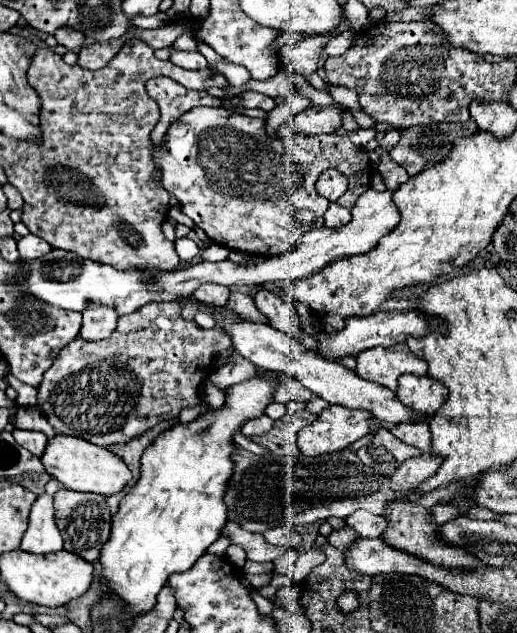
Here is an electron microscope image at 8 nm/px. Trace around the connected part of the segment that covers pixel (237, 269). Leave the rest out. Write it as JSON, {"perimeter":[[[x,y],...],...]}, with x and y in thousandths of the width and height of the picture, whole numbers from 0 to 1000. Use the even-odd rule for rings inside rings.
{"perimeter":[[[710,299],[687,321],[683,327],[683,349],[667,359],[652,362],[605,362],[590,368],[586,374],[574,378],[571,390],[563,390],[555,400],[532,403],[532,406],[489,406],[470,415],[451,415],[451,412],[424,412],[424,415],[400,415],[389,412],[381,419],[342,425],[342,428],[222,428],[219,422],[207,422],[188,412],[157,409],[145,400],[130,400],[118,393],[99,397],[83,409],[68,412],[48,412],[48,425],[56,428],[56,438],[44,447],[33,447],[37,453],[60,460],[64,466],[75,466],[75,472],[137,488],[137,491],[161,491],[168,479],[184,482],[203,482],[219,485],[230,501],[250,498],[277,482],[288,479],[311,479],[311,476],[335,476],[335,472],[354,472],[369,469],[381,453],[397,447],[424,447],[435,453],[451,450],[505,450],[505,447],[532,447],[532,444],[571,444],[582,438],[594,438],[632,415],[660,409],[660,406],[679,406],[694,400],[718,397],[733,378],[764,362],[772,352],[776,340],[760,321],[760,305],[756,302],[725,302]]]}

